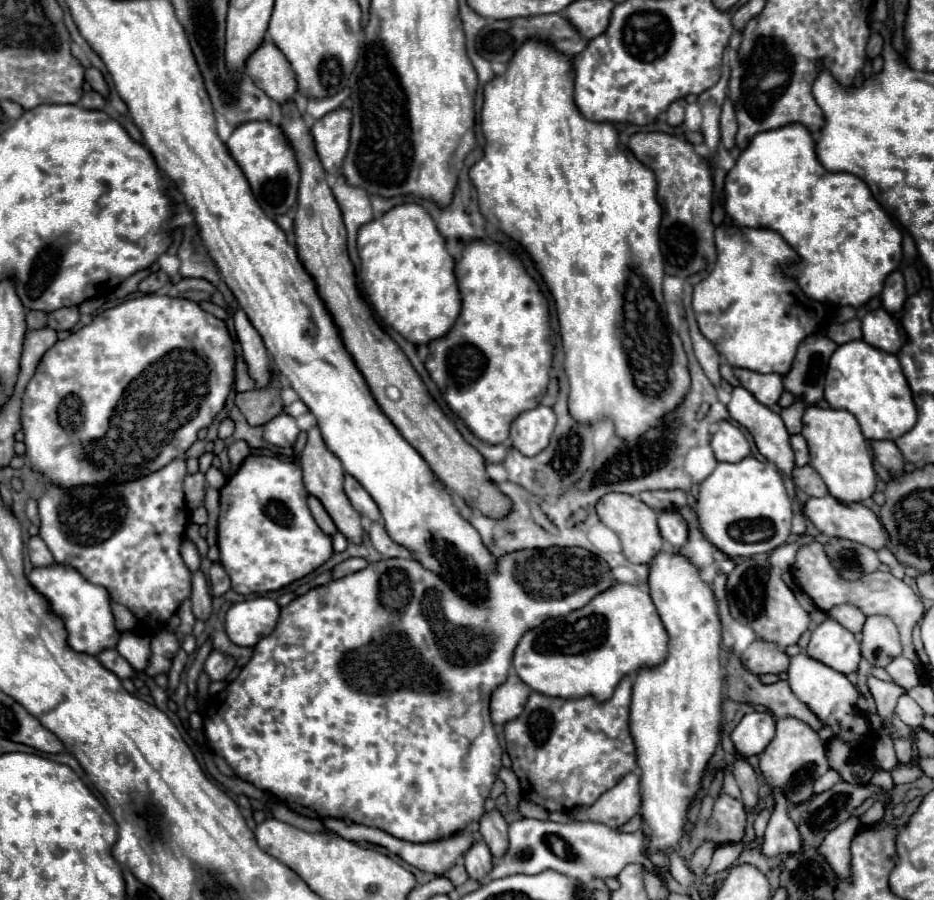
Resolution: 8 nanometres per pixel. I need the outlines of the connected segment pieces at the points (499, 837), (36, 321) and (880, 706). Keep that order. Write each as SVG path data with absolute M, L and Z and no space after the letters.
M491 811L491 813L485 813L479 823L481 823L479 833L483 841L489 845L493 857L501 859L501 855L505 855L505 847L509 847L509 839L507 839L509 825L505 823L503 815L499 811Z
M27 311L27 329L43 329L47 325L47 311Z
M873 675L867 677L867 685L869 685L869 691L875 699L875 705L877 705L877 715L881 717L881 721L885 719L893 719L893 713L895 713L895 705L897 705L897 699L907 693L903 687L895 685L895 683L887 683L887 681L879 681L875 679Z

